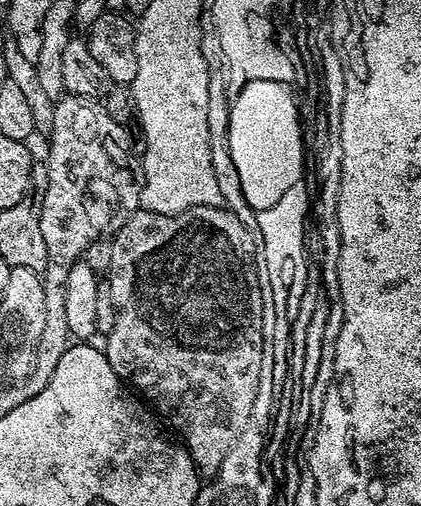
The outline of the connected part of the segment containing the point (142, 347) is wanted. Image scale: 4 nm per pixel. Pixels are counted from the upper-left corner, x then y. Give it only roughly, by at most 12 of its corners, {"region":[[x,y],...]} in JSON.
{"region":[[140,208],[111,238],[113,372],[203,480],[245,432],[244,219]]}

